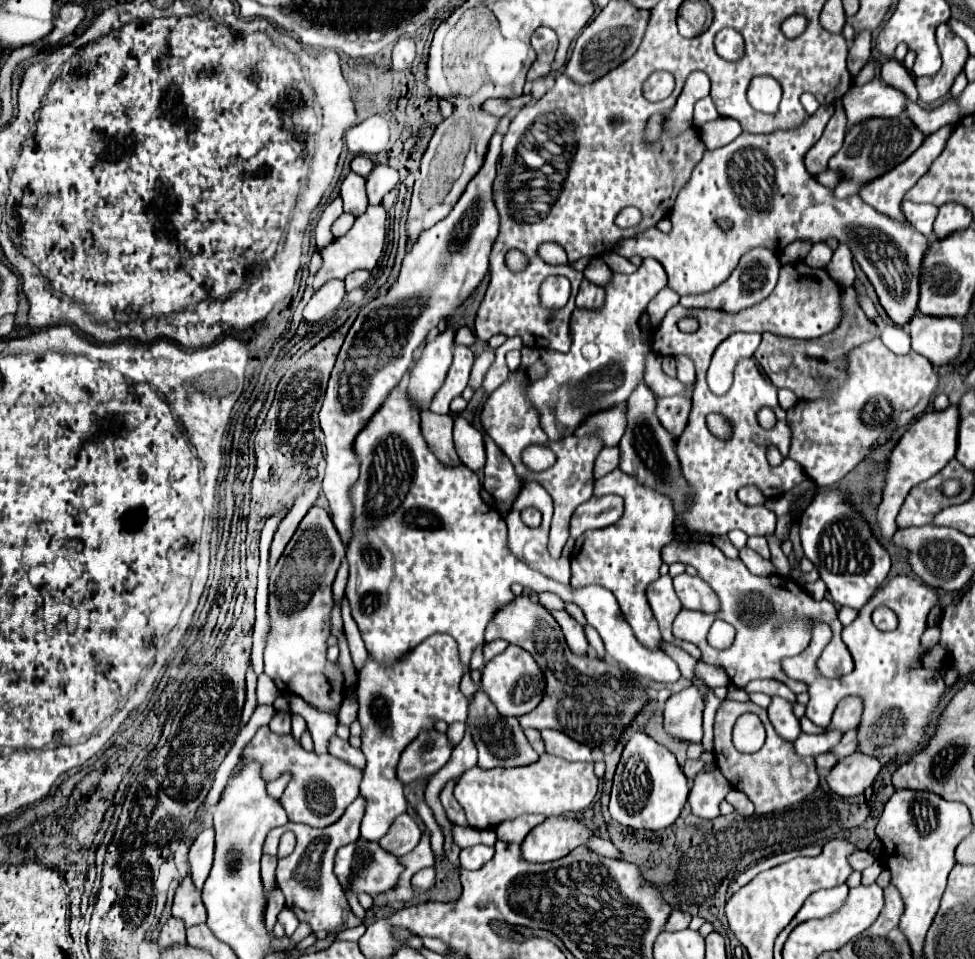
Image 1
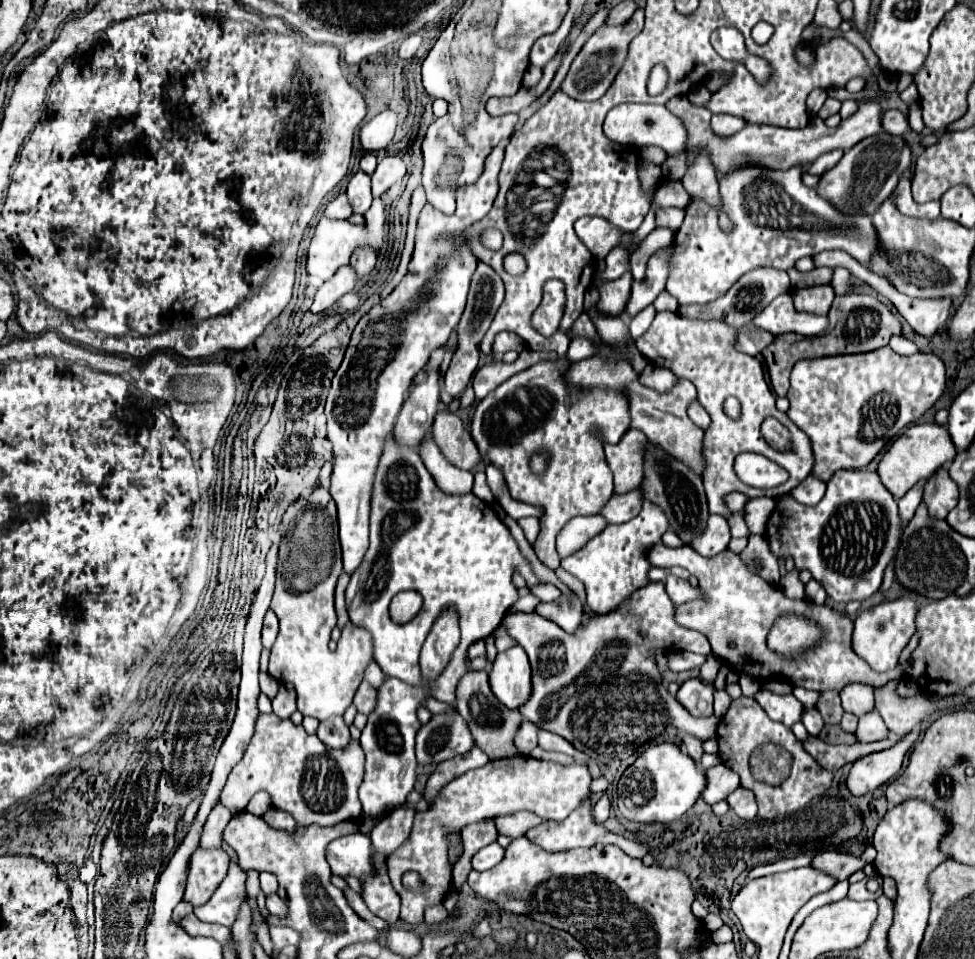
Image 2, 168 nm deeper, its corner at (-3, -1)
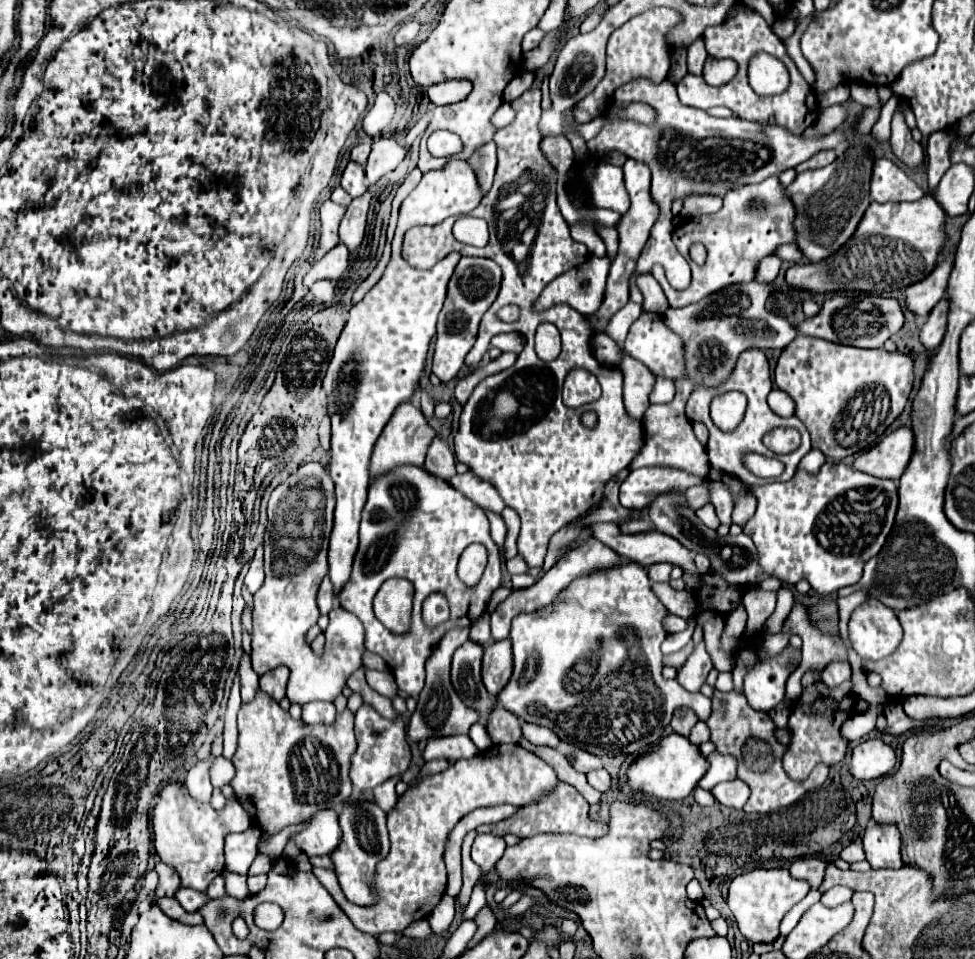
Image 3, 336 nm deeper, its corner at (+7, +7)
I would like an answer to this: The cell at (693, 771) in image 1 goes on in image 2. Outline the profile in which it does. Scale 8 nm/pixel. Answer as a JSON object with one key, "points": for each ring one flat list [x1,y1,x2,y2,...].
{"points":[[683,734,683,746,685,746,687,754,689,754,695,762,701,760,701,754,703,754,703,746,701,746,701,744,703,744,703,742,701,742,697,736,693,736,693,734]]}

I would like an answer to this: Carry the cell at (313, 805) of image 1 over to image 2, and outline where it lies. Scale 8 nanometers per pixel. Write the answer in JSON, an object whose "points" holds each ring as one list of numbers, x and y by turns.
{"points":[[273,712,259,714,255,724,255,734,243,758,231,770,227,784,221,792,221,802,233,814,237,814,241,808,247,806,253,794,265,790,271,796,273,806,291,814,297,820,297,826,311,826,311,824,335,826,339,822,355,820,361,816,361,802,357,796,357,788,363,782,363,764,365,764,365,754,359,746,359,740,351,740,351,746,345,746,343,750,331,750,329,746,323,746,323,742,319,742,315,734,307,734,303,726,295,726,291,720,281,720]]}

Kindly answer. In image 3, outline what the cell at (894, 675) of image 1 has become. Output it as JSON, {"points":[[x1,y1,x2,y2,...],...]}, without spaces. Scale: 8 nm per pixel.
{"points":[[869,598,849,618,849,640,863,660,881,660,901,642,903,630,897,612]]}

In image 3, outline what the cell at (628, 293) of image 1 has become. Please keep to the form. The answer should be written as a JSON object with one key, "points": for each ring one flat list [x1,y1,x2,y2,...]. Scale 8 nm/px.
{"points":[[667,78,661,84,633,80,625,86,619,86,611,98,611,106,625,106,627,102,647,102,657,110,657,124,653,126,637,126,633,122,613,120,611,124,597,134,597,138,589,140,587,146,591,154,603,156,607,152,619,150,625,156,641,158,651,168,651,192,653,200,663,208,661,218,651,230,649,242,645,244,639,260,637,272,647,274,655,264,665,268,667,280,673,288,683,290,691,282,691,270,687,260,677,252,671,232,671,202,677,198,685,198,687,194,717,194,725,196,733,186,743,186,749,182,761,182,773,174,781,174,787,168,795,168,819,150,837,148,841,142,847,142,845,128,835,128,829,134,819,136,803,136,793,134,783,126,775,124,775,118,769,118,765,124,749,122,737,116,731,118,713,118,705,110,691,108,681,104,677,96,675,84]]}

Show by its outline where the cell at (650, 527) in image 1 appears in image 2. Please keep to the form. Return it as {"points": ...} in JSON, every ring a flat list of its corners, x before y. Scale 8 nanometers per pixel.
{"points":[[643,500,641,512,627,524,609,524,603,532,593,536,583,548,561,560,561,566,577,576,585,584,587,606,597,614,607,614,617,608,625,598,629,598,637,588,643,588,649,578,647,572,651,564,647,562,647,550,661,540,669,522,659,510,659,506]]}

